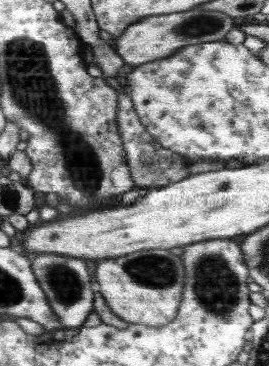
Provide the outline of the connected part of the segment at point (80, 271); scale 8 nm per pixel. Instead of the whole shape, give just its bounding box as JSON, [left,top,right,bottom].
[30,254,95,328]

